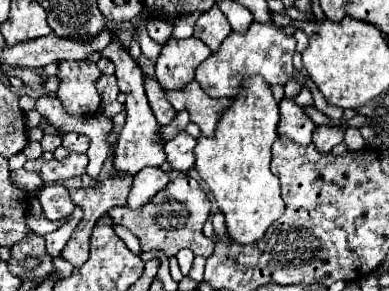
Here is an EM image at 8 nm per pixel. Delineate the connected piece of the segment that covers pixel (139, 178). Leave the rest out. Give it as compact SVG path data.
M146 166L138 174L134 174L134 184L128 196L130 208L144 206L158 190L162 190L170 182L170 176L162 168Z

